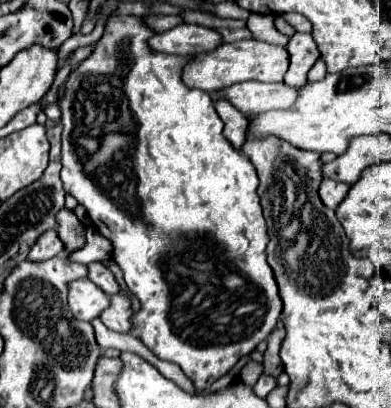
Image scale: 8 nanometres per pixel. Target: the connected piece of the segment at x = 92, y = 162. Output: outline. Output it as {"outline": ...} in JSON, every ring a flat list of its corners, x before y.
{"outline":[[113,17,113,19,109,19,109,23,107,23,107,27,105,27,105,35,97,41,97,47,95,47,95,51,91,53,91,57,85,59,85,61,69,75,65,99,61,99,61,113,63,113,63,117,61,117,61,123,63,123,63,151,61,151,63,169,61,169,61,181,63,181,65,193,73,195,73,197,79,201,79,205,85,207,85,211,87,211,87,215,91,217,95,229,97,229,105,239,109,239,109,241,113,243,113,253,111,253,111,255,113,255,113,261,115,261,115,263,119,265,119,269,123,271,123,279,125,279,125,283,127,283,127,289,129,289,129,291,139,299,139,303,141,303,139,313,133,315,133,329,139,333,139,339,141,339,141,341,147,345,147,349,149,349,153,355,157,355,159,359,177,363,177,365,183,369,183,373,193,381,193,385,197,387,197,391,201,391,201,389,209,387,213,381,217,381,219,377,223,377,225,373,229,373,241,357,249,355,249,353,257,347,259,341,265,341,265,339,269,337,269,333,275,329,277,319,279,319,279,313,281,313,281,299,279,299,279,295,277,295,277,283,275,283,275,279,273,279,273,271,271,271,271,267,269,267,269,263,267,263,267,255,265,255,265,247,267,247,269,237,267,237,265,219,263,219,263,215,261,215,261,203,259,203,259,195,257,195,259,179,257,179,255,167,253,167,253,163,251,163,241,151,233,149,233,145,223,137,223,133,221,133,221,131,223,131,223,123,221,123,221,119,219,119,219,115,217,115,217,111,215,111,215,107,213,107,213,101,209,99,209,93,205,93,205,91,193,91,193,89,189,89,189,87,185,87,185,85,181,83,181,75,177,75,177,67,181,67,181,59,187,59,187,57,161,55,161,53,149,51,149,49,147,49,147,39,149,39,149,35,153,35,153,31,141,21,141,17]]}

